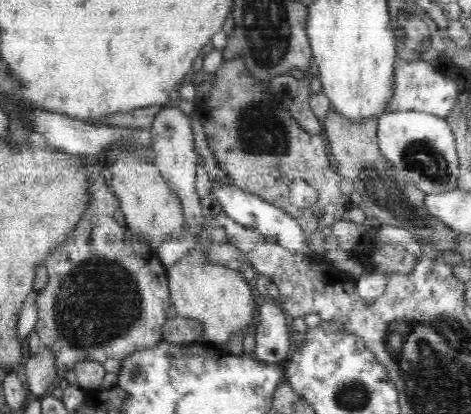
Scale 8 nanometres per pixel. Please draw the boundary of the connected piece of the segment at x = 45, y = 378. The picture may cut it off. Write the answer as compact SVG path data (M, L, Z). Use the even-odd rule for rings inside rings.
M40 346L36 354L30 355L25 365L27 387L30 389L30 394L38 398L49 393L48 388L52 381L60 378L54 353L45 346Z

